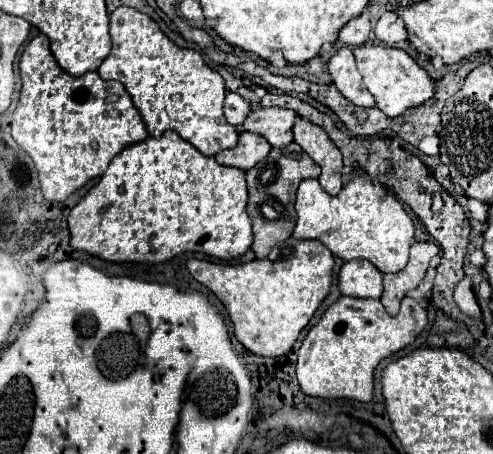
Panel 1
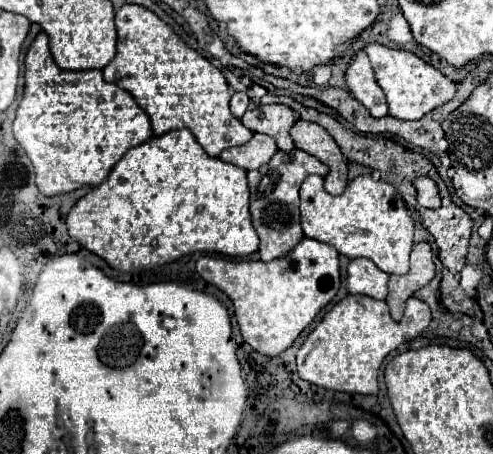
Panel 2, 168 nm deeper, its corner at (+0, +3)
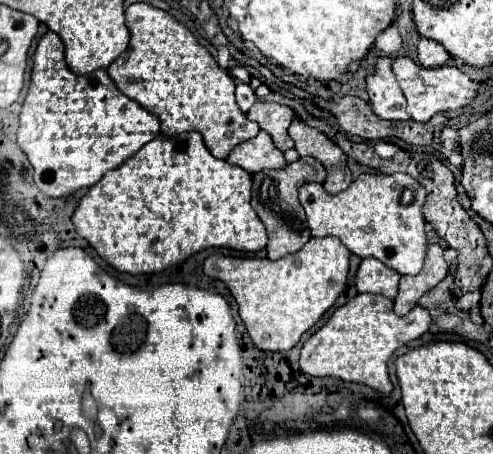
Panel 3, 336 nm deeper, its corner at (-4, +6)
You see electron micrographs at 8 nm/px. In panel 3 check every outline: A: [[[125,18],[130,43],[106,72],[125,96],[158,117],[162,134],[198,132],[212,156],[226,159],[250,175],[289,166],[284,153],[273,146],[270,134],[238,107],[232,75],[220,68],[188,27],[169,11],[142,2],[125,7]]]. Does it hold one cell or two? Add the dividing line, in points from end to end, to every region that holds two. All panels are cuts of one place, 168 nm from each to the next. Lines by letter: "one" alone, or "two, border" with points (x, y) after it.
A: two, border (260, 129), (254, 137), (238, 143), (228, 153), (226, 158)

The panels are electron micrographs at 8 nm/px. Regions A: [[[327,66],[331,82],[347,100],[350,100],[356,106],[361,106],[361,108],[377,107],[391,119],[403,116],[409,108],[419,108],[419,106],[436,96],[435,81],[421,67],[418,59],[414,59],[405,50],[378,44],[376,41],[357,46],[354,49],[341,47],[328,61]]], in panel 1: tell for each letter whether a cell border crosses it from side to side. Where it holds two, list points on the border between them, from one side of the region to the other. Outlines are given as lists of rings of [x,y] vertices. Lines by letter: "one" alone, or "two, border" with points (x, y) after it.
A: two, border (353, 49), (352, 53), (362, 82), (373, 98), (375, 106)

